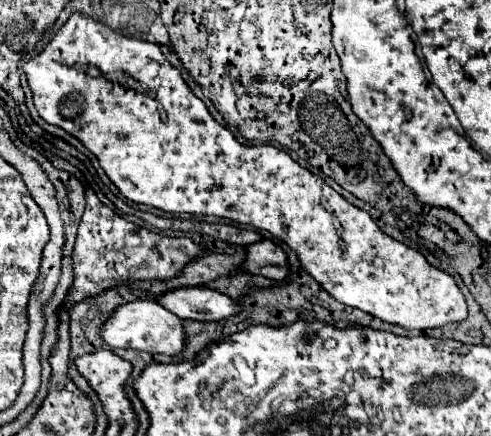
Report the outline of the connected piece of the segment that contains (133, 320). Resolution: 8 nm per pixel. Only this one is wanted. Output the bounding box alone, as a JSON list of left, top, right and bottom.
[101,300,185,356]

